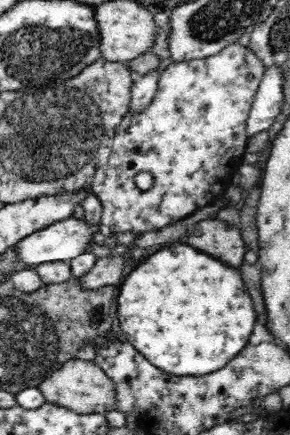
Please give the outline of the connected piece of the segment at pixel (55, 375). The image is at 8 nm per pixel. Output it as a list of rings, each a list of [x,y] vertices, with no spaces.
[[[70,359],[39,383],[37,389],[44,395],[44,402],[70,409],[76,414],[104,413],[114,410],[116,402],[114,383],[94,361]]]

